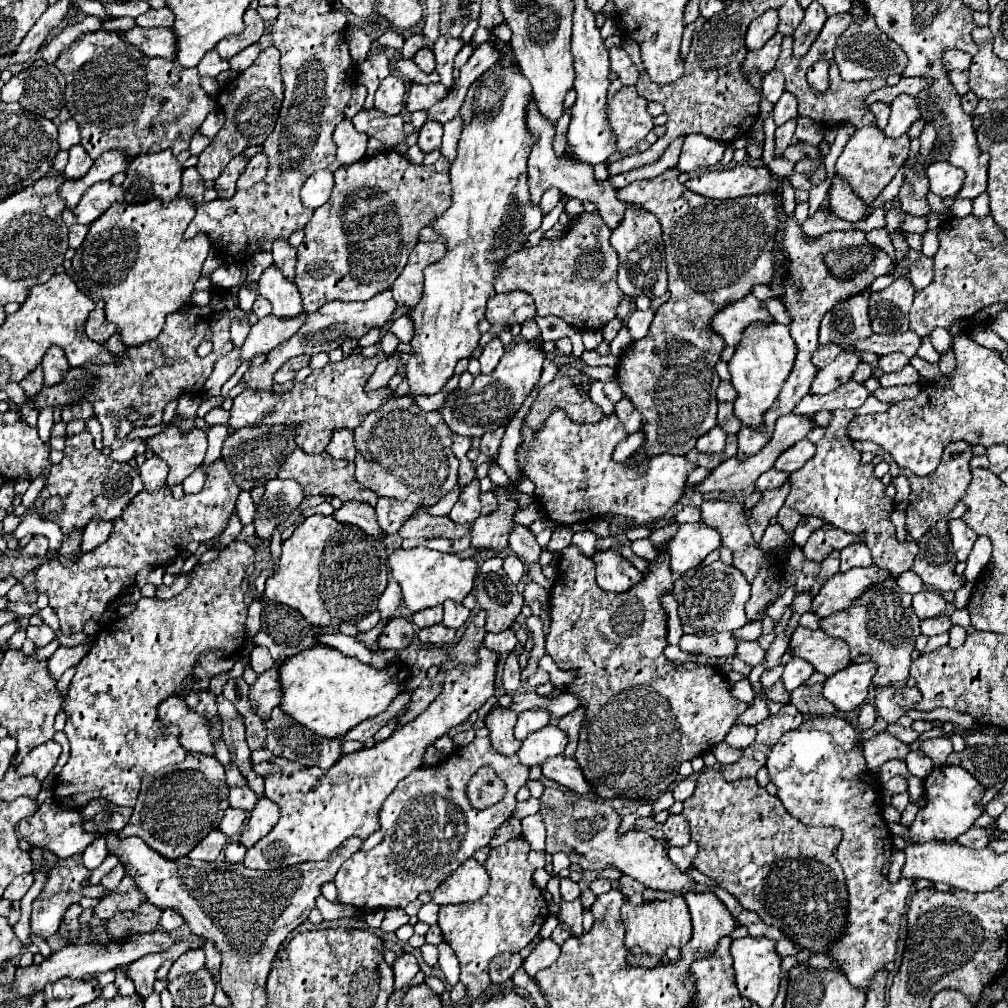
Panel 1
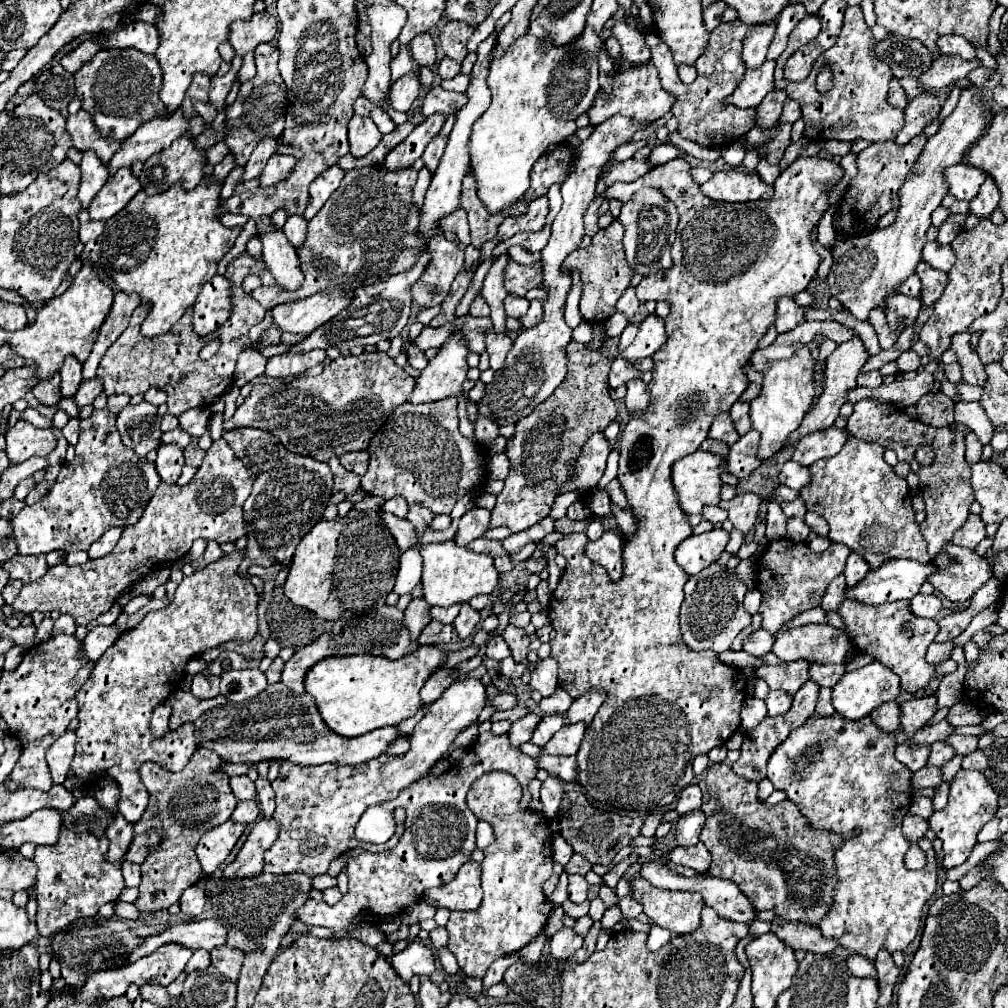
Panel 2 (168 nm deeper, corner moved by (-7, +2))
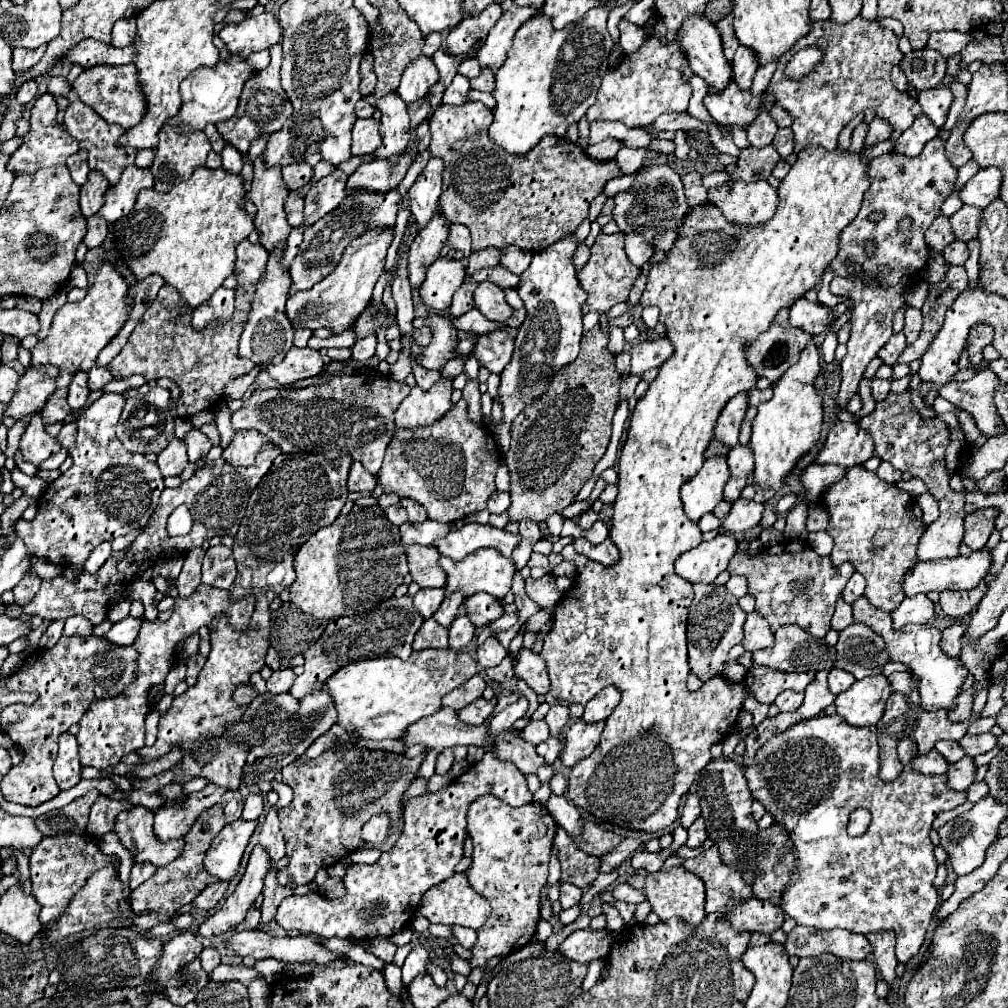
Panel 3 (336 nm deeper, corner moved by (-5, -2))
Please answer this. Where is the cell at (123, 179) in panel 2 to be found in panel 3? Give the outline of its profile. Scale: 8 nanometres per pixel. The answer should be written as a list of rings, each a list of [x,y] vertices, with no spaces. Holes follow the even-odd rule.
[[[137,166],[125,168],[121,174],[121,180],[105,192],[105,202],[99,208],[97,216],[101,216],[107,222],[119,220],[133,208],[139,190],[151,188],[151,186],[153,186],[153,180],[151,180],[151,172],[147,168],[143,168],[143,170]]]

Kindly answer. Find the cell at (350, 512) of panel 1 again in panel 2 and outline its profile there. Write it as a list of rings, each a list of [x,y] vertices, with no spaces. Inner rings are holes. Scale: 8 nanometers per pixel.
[[[381,510],[381,518],[385,520],[385,526],[391,530],[391,534],[395,536],[401,552],[405,552],[407,548],[415,548],[419,546],[419,538],[417,538],[417,532],[413,528],[413,524],[409,520],[403,520],[403,518],[397,518],[393,514],[387,514]]]

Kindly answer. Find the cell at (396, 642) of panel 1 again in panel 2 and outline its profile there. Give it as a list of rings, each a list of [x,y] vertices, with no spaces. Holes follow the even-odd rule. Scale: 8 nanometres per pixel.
[[[413,598],[405,610],[405,626],[413,638],[421,634],[421,630],[431,622],[429,616],[429,604],[425,604],[423,598]]]

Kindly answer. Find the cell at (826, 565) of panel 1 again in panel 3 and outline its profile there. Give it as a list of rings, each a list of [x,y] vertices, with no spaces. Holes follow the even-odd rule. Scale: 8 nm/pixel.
[[[839,598],[839,600],[837,600],[837,606],[835,606],[835,614],[833,614],[833,618],[831,618],[831,628],[843,630],[845,626],[853,624],[851,616],[853,616],[851,606],[849,606],[849,604],[843,604],[843,600]]]

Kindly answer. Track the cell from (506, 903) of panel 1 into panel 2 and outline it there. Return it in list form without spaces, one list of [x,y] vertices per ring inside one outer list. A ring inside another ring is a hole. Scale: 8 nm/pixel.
[[[489,772],[489,774],[481,776],[479,780],[475,780],[473,786],[471,786],[471,790],[467,792],[467,806],[469,806],[469,810],[477,816],[477,820],[489,822],[489,824],[493,826],[493,832],[495,832],[495,842],[489,844],[489,846],[483,850],[483,852],[485,852],[485,860],[481,862],[481,888],[483,888],[483,904],[481,904],[481,908],[475,910],[475,912],[451,912],[449,924],[447,924],[447,930],[449,930],[449,946],[447,946],[447,948],[455,954],[455,958],[457,958],[459,966],[461,966],[461,970],[463,970],[467,976],[471,976],[471,978],[483,978],[485,972],[487,972],[487,968],[491,966],[491,962],[493,962],[495,958],[505,956],[505,954],[511,954],[511,952],[519,952],[531,938],[535,938],[535,936],[545,928],[547,916],[549,916],[549,912],[551,912],[551,908],[553,908],[553,904],[547,900],[547,896],[545,896],[543,890],[541,890],[543,882],[553,874],[549,820],[547,820],[547,816],[545,816],[543,812],[533,812],[533,810],[527,810],[527,808],[523,810],[523,808],[519,806],[519,802],[521,802],[521,786],[519,786],[519,782],[517,782],[513,776],[509,776],[507,772]]]

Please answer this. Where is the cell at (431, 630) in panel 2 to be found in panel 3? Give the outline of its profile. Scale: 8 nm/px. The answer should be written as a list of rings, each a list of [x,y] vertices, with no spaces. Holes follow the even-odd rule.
[[[433,618],[423,622],[413,640],[413,650],[425,650],[425,648],[449,648],[447,628],[437,624]]]

